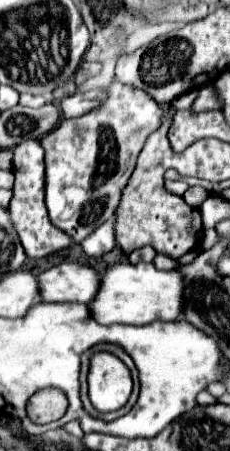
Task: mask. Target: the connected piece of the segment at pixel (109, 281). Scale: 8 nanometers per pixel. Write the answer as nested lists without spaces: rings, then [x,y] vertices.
[[[116,263],[102,273],[98,295],[88,303],[90,315],[102,325],[148,325],[156,319],[174,321],[182,317],[184,281],[178,271],[160,271],[152,263]]]

